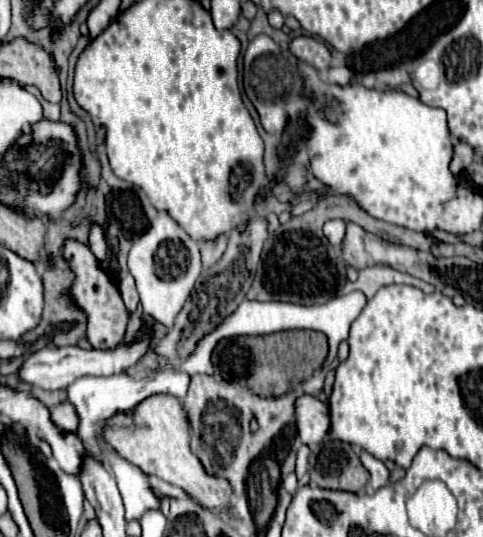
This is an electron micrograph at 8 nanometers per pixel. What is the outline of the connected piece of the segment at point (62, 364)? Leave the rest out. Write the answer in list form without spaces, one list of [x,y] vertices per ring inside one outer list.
[[[142,316],[142,326],[130,344],[120,342],[114,350],[96,350],[96,348],[82,350],[78,346],[64,346],[64,348],[46,346],[44,350],[38,350],[36,354],[26,358],[26,362],[20,368],[20,378],[24,382],[30,382],[44,390],[62,390],[62,388],[68,388],[76,378],[82,378],[82,376],[112,376],[112,374],[124,372],[124,370],[132,368],[134,364],[138,364],[142,360],[142,356],[150,350],[152,338],[154,338],[154,326],[148,322],[146,316]]]

